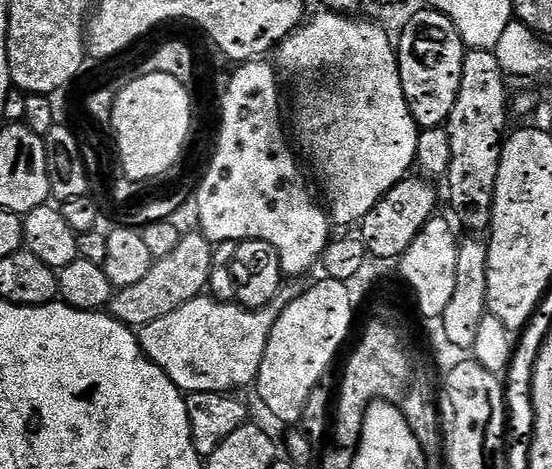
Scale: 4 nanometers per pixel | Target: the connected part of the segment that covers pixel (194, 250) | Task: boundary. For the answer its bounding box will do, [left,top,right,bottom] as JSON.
[108,231,214,327]

